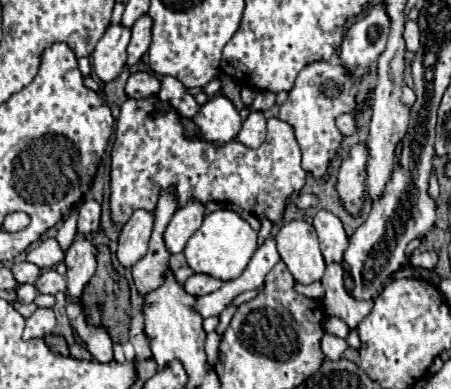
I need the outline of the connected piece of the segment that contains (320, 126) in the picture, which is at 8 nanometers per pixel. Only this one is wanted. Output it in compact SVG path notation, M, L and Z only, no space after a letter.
M339 62L307 64L299 72L287 102L279 110L279 120L293 126L303 154L303 170L313 178L321 178L327 172L329 158L333 158L335 150L341 144L343 134L339 132L335 118L341 114L351 114L355 110L355 94L351 94L355 84L355 78L351 78L351 74Z

